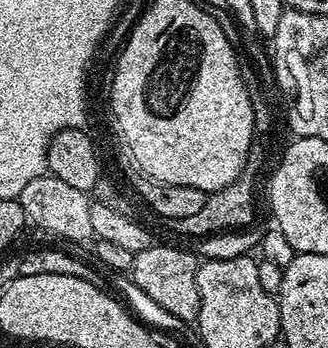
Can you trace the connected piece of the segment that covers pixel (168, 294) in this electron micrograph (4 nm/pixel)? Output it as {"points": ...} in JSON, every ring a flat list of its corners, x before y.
{"points":[[152,243,135,254,129,270,129,278,156,305,179,321,198,322,201,295,197,291,197,271,201,264,194,252,186,253,175,245]]}

